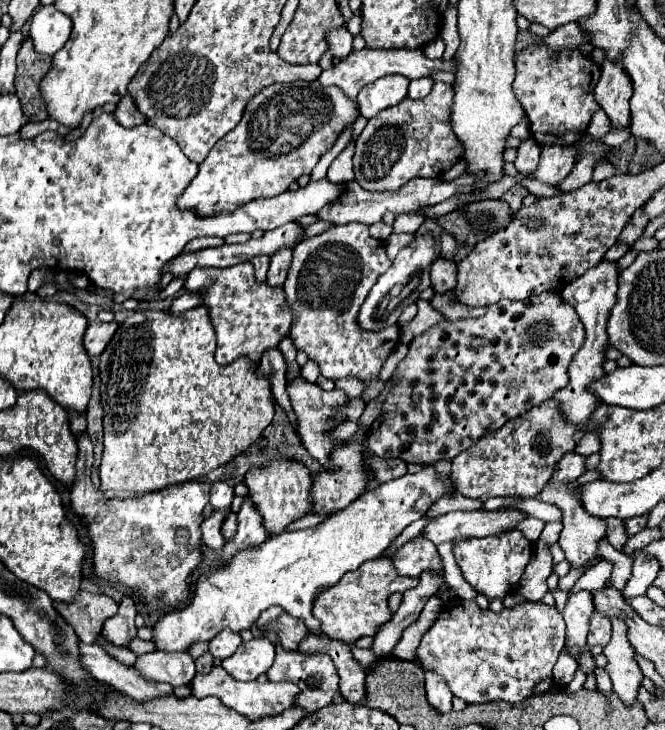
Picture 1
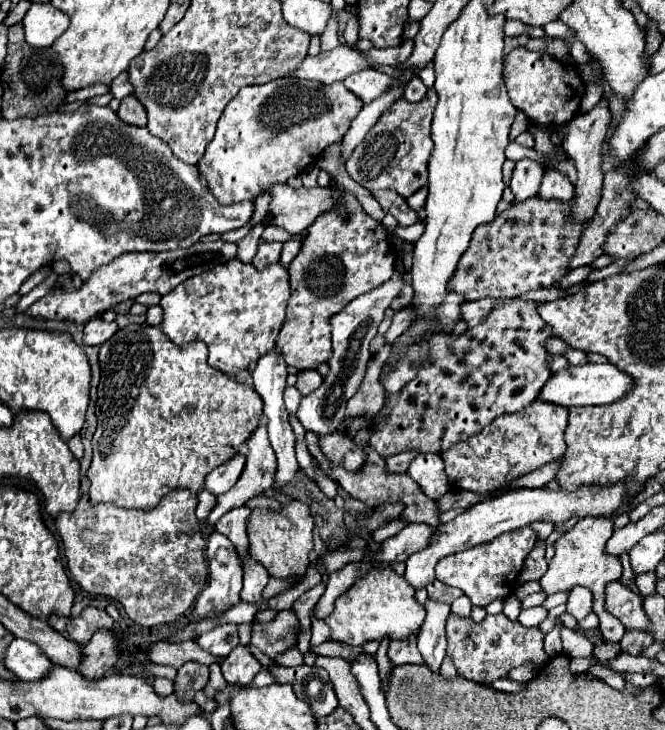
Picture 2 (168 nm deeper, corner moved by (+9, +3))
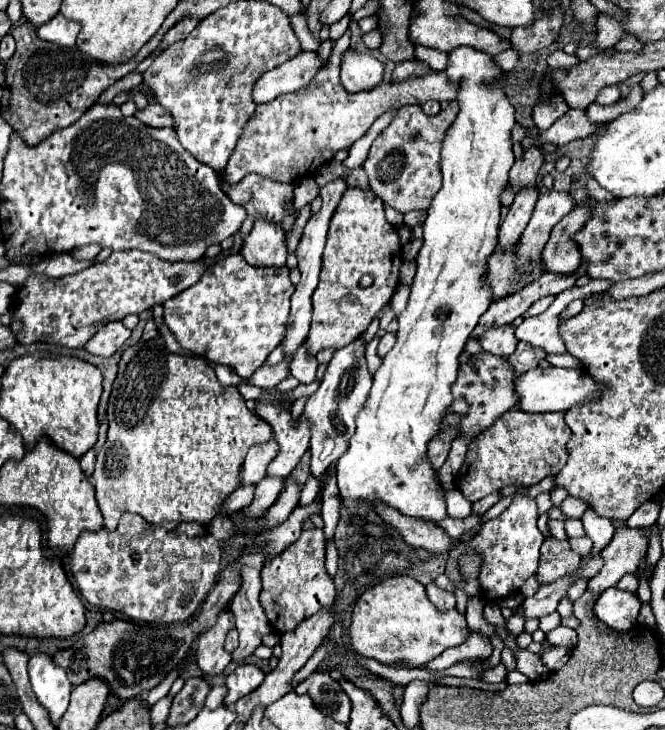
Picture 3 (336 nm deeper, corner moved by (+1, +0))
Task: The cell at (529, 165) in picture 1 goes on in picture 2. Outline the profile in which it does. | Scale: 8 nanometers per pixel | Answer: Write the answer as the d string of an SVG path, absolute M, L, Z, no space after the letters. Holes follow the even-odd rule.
M520 159L512 173L510 189L516 195L516 201L524 201L538 193L540 181L544 175L544 167L532 159Z

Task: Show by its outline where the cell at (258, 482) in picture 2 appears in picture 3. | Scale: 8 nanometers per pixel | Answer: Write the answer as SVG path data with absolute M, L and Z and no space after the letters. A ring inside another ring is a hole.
M288 376L284 382L280 382L278 386L274 386L272 390L264 392L258 400L256 400L256 416L260 416L264 422L268 422L272 426L272 432L280 444L280 452L276 456L276 460L272 460L272 464L268 466L268 476L280 476L280 478L286 478L294 466L300 462L300 458L304 456L304 452L310 448L310 422L300 416L298 420L292 418L290 414L290 408L284 408L282 402L292 402L284 396L284 392L290 392L299 385L299 381L294 376Z

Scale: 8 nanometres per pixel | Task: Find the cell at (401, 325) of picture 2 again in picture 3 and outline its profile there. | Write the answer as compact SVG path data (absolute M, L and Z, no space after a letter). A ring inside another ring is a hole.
M388 332L386 336L382 336L382 338L380 338L380 344L378 344L378 350L376 350L378 356L384 358L384 356L392 350L392 344L394 344L394 342L396 342L396 334L390 334L390 332Z

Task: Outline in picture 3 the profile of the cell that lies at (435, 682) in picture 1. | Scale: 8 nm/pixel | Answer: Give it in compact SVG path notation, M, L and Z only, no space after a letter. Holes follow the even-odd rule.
M430 582L430 584L426 586L426 592L428 592L428 598L432 600L432 604L436 604L438 608L454 608L454 606L456 606L454 594L438 588L434 582Z

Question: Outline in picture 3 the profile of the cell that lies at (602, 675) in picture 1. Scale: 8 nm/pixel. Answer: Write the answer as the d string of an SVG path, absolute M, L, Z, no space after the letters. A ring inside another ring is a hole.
M558 626L558 628L554 628L552 632L548 632L546 634L546 640L550 642L550 644L554 644L554 646L574 646L574 642L576 642L576 632L572 630L572 628L566 628L566 626Z

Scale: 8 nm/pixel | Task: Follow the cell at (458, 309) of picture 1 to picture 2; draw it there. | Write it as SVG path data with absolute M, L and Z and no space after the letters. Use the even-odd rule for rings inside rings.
M486 297L486 299L480 299L480 301L464 301L462 307L460 307L460 311L462 311L460 315L468 323L468 327L474 327L474 325L480 323L480 319L484 319L488 315L488 311L492 309L494 303L505 300L508 300L508 298L490 299L490 297Z

